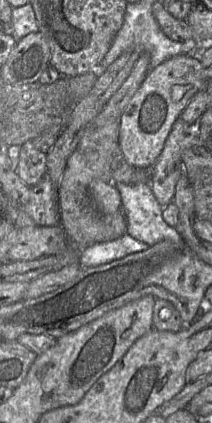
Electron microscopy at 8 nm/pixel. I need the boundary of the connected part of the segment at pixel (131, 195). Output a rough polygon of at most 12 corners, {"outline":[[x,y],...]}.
{"outline":[[113,184],[126,234],[149,246],[185,243],[150,184]]}

